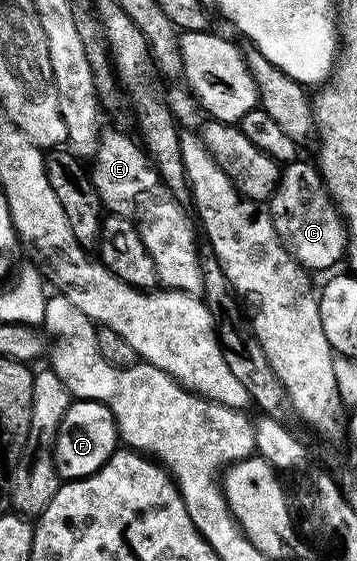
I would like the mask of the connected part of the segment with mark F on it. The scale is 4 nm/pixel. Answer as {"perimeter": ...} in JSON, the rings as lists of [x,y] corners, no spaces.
{"perimeter":[[[71,401],[60,420],[60,426],[54,437],[52,451],[54,471],[62,480],[86,478],[88,475],[96,473],[113,456],[119,442],[113,414],[105,404],[93,401]]]}

